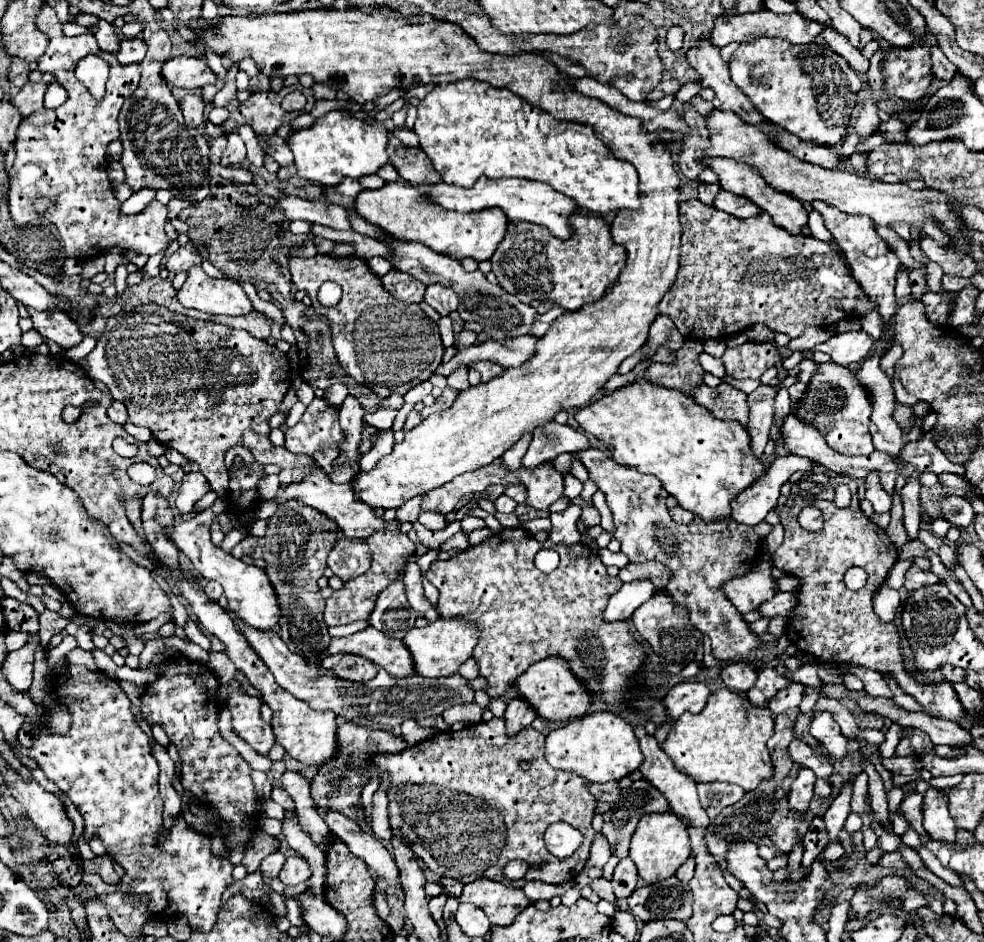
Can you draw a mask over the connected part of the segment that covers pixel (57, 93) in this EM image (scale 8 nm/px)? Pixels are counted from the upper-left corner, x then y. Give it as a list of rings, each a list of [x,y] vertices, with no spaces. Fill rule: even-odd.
[[[49,83],[49,89],[45,93],[45,107],[47,109],[57,109],[65,101],[67,101],[67,91],[57,83]]]

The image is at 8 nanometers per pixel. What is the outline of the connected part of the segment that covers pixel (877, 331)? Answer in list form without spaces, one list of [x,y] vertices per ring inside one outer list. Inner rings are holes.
[[[869,311],[861,317],[861,327],[871,335],[871,337],[881,337],[881,321],[879,315],[875,315],[875,311]]]

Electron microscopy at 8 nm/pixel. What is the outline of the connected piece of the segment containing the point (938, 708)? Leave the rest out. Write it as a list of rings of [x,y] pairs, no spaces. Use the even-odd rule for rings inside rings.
[[[837,475],[837,485],[839,483],[849,485],[853,495],[851,505],[845,509],[835,507],[835,503],[831,501],[803,499],[803,497],[795,499],[797,501],[795,507],[787,507],[787,505],[775,507],[785,527],[785,539],[771,555],[773,565],[783,573],[789,573],[799,579],[797,607],[787,617],[785,635],[793,645],[797,645],[801,653],[817,657],[815,661],[821,665],[837,665],[841,669],[849,665],[859,665],[859,667],[873,669],[883,677],[887,675],[895,679],[897,685],[907,695],[915,697],[927,709],[927,713],[947,721],[955,721],[963,717],[965,711],[949,681],[943,681],[939,685],[925,685],[907,673],[903,665],[901,645],[899,645],[903,637],[899,635],[895,623],[885,623],[875,615],[873,601],[871,601],[873,593],[885,583],[899,555],[887,533],[859,509],[857,481],[845,475]],[[807,505],[821,509],[825,517],[823,531],[809,533],[797,523],[799,511]],[[849,567],[861,567],[867,571],[867,583],[859,591],[851,591],[843,583],[843,575]]]

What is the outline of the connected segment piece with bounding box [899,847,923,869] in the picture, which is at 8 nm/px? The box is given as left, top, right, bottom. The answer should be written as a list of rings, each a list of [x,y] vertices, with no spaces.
[[[901,847],[899,851],[901,851],[901,855],[905,857],[905,861],[907,861],[909,867],[913,867],[913,869],[921,869],[921,867],[923,867],[919,853],[915,853],[911,847]]]

